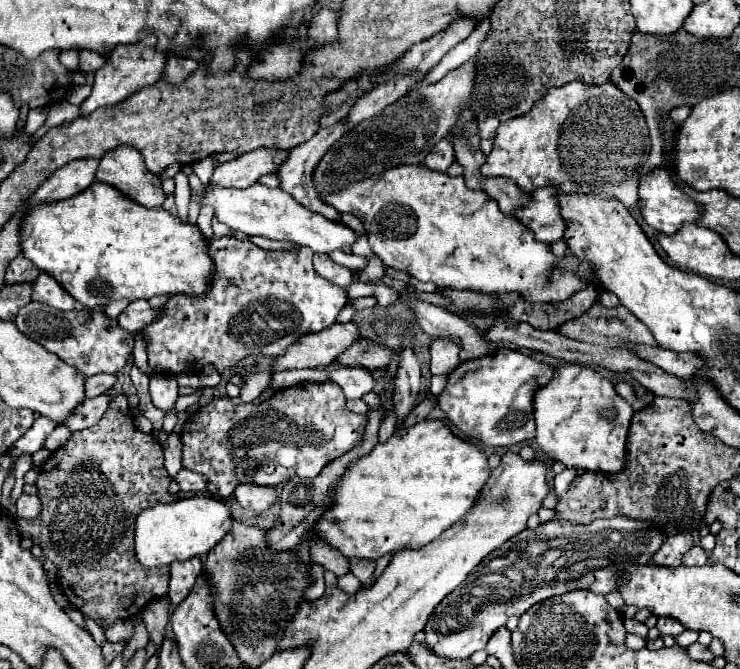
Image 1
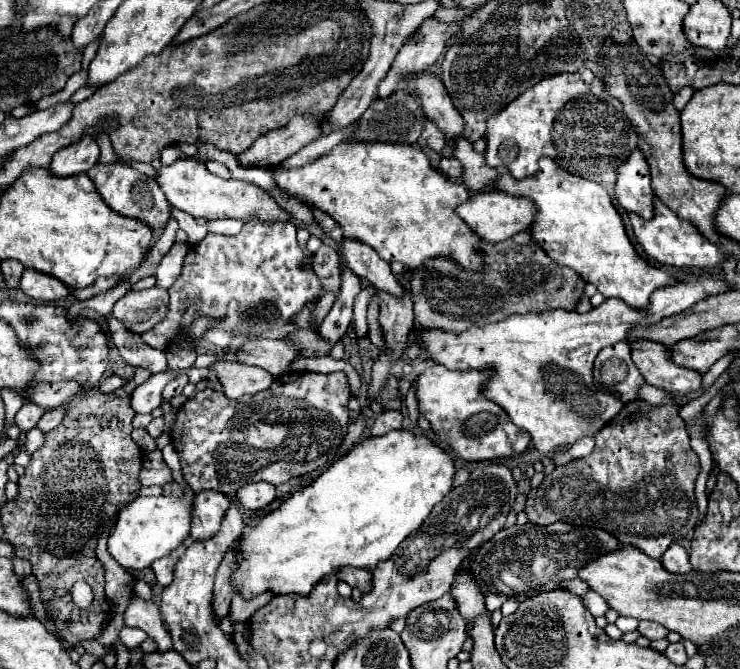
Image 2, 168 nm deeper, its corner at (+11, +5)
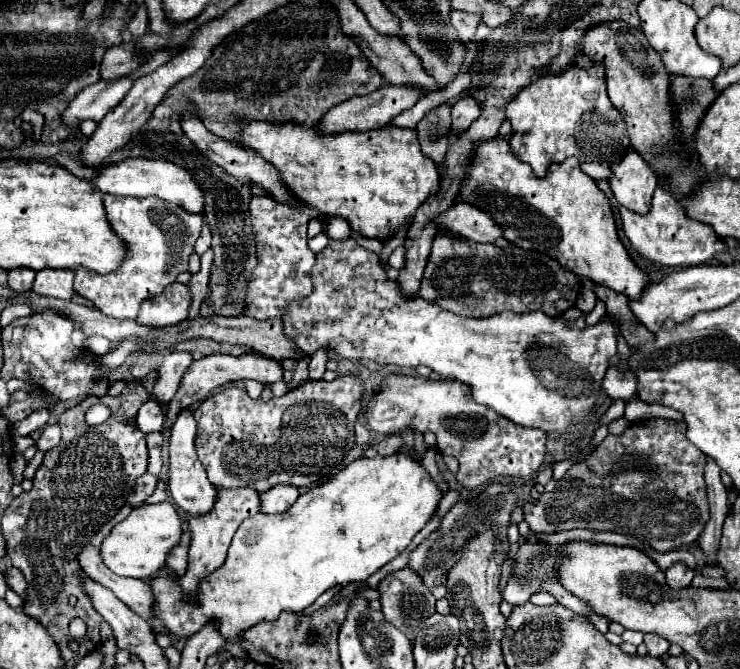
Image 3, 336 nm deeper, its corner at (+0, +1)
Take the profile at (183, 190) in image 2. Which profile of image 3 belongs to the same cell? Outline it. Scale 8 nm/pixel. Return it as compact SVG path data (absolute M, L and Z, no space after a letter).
M129 158L129 160L117 162L117 164L109 164L105 168L99 168L99 174L93 184L103 194L109 192L115 196L137 196L137 198L157 196L157 198L163 198L175 206L181 206L183 210L187 210L191 214L201 214L201 216L205 210L203 188L193 180L189 170L185 170L183 166L177 166L173 162L167 162L167 160Z

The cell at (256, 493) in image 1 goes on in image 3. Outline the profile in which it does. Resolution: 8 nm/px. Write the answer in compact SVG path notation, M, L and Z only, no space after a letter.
M273 486L271 490L259 494L259 510L261 512L283 512L287 510L299 496L299 490L293 486Z

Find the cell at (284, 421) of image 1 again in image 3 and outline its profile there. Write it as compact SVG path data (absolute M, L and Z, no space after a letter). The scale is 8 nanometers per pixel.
M345 374L337 376L333 382L307 380L291 388L285 396L271 398L269 402L251 400L243 388L215 392L193 412L197 420L197 456L215 488L253 488L255 492L265 492L275 484L311 488L315 482L331 476L337 466L343 464L349 450L355 448L353 424L361 412L363 390L363 380L359 376Z

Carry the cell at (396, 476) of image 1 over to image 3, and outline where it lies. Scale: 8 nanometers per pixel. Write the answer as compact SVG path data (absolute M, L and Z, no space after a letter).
M395 452L395 454L391 454L391 456L375 456L375 458L359 458L359 460L351 462L349 466L345 466L341 472L337 472L337 474L335 474L331 480L327 480L325 484L315 486L315 488L311 488L309 492L301 494L301 496L297 498L297 502L295 502L289 510L285 510L283 514L261 514L261 512L259 512L259 514L255 514L255 516L243 520L243 524L239 526L239 530L237 530L237 534L235 534L235 538L233 538L233 542L231 542L231 548L229 548L229 554L227 554L225 564L223 564L219 570L215 570L213 574L209 574L209 578L205 578L205 580L201 582L199 604L189 604L189 602L185 602L185 600L183 600L183 594L181 594L181 588L179 588L177 582L171 580L171 578L145 580L145 582L151 584L151 588L153 588L153 592L155 592L155 614L157 614L159 618L165 620L165 630L167 630L167 632L173 632L173 634L177 634L177 636L189 638L191 634L199 632L201 626L203 626L209 618L215 618L221 636L225 636L225 638L237 638L243 630L251 628L253 624L257 624L257 622L261 622L261 620L267 620L267 622L277 620L279 614L281 614L283 610L291 610L291 612L301 612L301 610L305 610L305 608L311 606L323 592L327 592L327 590L333 588L333 586L347 586L349 582L367 580L371 574L375 574L377 570L381 570L387 562L391 562L393 558L397 558L397 556L411 544L413 536L415 536L415 534L429 522L429 518L435 514L435 508L439 506L441 498L443 498L443 492L441 492L439 484L433 482L433 478L427 474L425 466L423 466L419 460L415 460L409 452Z

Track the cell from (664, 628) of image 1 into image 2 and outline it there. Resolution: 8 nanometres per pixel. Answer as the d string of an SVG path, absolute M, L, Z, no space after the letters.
M640 622L638 632L648 640L660 640L660 638L666 638L666 634L668 634L668 630L656 622Z

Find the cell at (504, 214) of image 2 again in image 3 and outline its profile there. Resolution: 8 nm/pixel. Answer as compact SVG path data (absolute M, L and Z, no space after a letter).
M457 202L445 214L437 216L435 222L441 230L451 230L451 234L457 238L475 242L495 242L499 236L503 236L503 230L499 230L499 224L487 212L467 202Z

